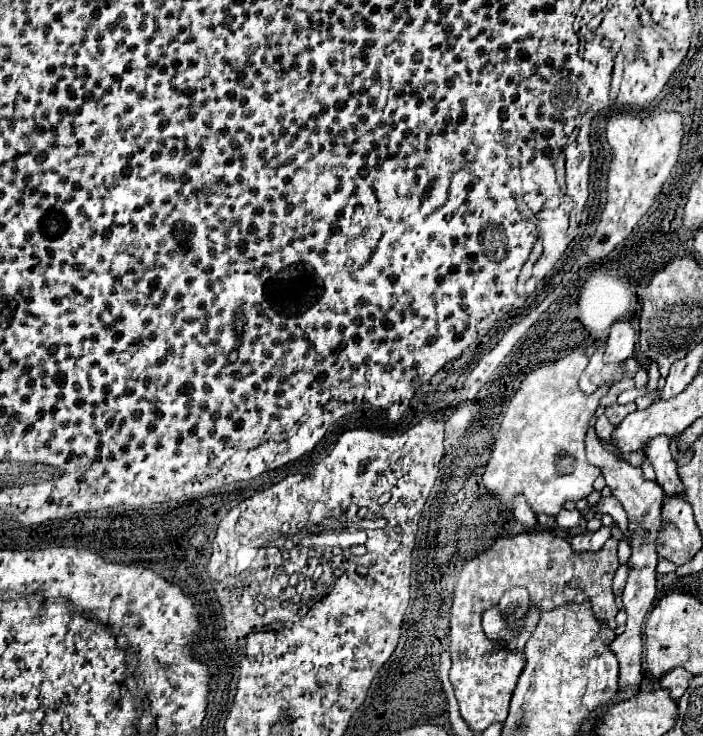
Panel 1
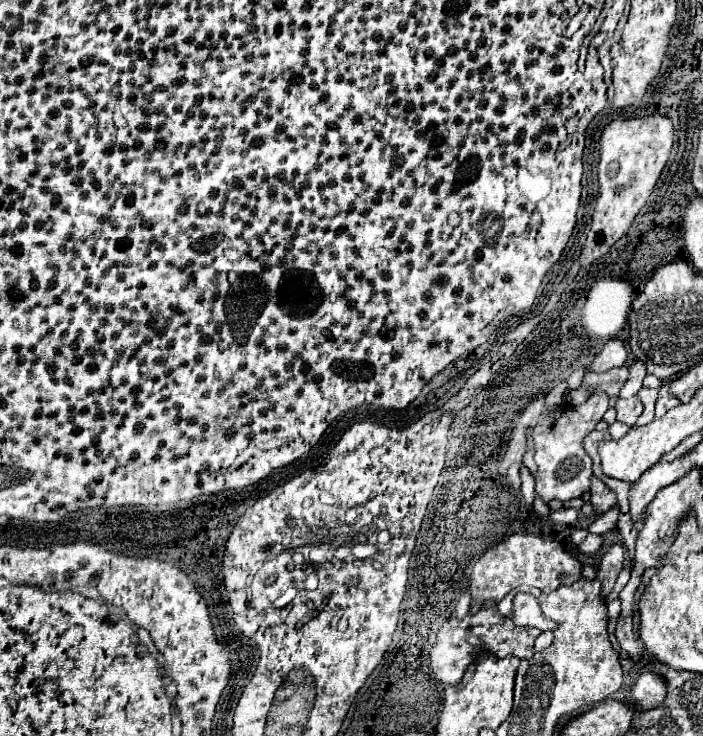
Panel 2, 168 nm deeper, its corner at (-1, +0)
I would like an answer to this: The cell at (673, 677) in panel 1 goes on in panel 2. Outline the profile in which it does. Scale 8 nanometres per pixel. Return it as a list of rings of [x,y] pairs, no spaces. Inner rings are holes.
[[[642,672],[634,688],[626,696],[626,700],[634,702],[640,710],[650,710],[650,708],[656,708],[656,704],[664,702],[666,690],[668,690],[668,684],[660,674]]]

